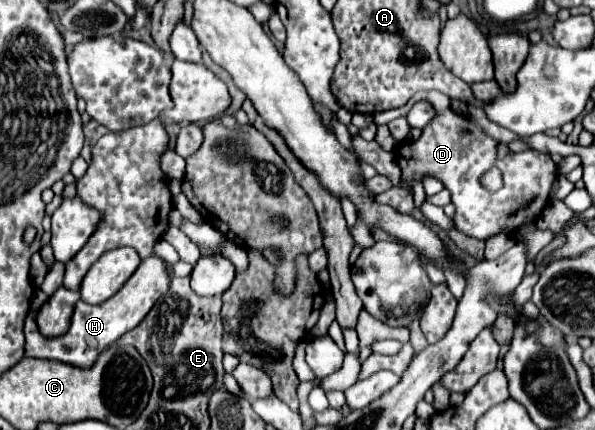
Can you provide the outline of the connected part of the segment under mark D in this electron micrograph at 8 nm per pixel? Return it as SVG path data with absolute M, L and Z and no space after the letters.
M438 90L418 92L402 108L374 114L374 122L386 124L398 116L406 116L418 100L426 100L428 104L432 104L436 116L430 124L426 124L426 128L422 128L422 136L414 144L406 144L400 148L398 166L401 168L402 180L411 191L393 186L388 192L378 194L374 200L378 204L392 206L396 212L410 214L415 208L413 184L422 181L425 176L434 176L452 192L452 204L456 206L454 224L466 236L472 236L478 240L488 240L500 232L514 232L514 230L520 230L520 228L532 224L542 214L544 206L548 204L552 182L558 176L558 166L552 162L552 158L544 152L536 152L533 149L508 153L503 158L503 169L501 169L504 186L498 192L490 194L480 186L480 176L486 170L490 170L492 166L500 164L500 160L496 156L498 142L494 138L490 138L468 116L456 114L450 108L450 98L446 94L442 94Z

